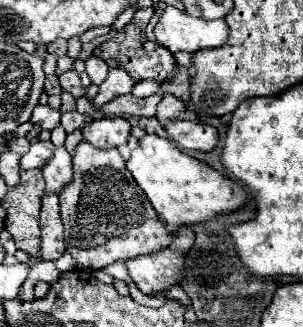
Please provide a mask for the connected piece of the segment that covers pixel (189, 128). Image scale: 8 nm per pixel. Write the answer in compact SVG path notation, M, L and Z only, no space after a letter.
M174 121L174 123L166 123L164 129L168 137L186 151L208 153L218 143L218 129L212 125L194 123L194 121Z

